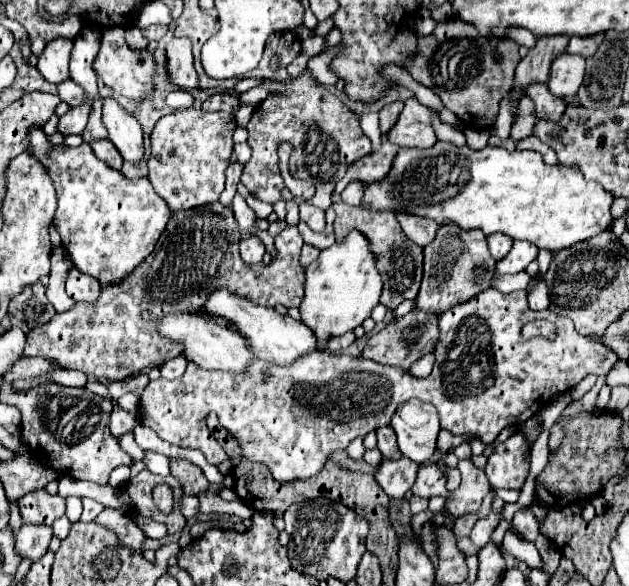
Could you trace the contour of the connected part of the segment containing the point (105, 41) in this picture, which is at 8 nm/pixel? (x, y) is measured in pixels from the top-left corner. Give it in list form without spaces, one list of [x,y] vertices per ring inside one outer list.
[[[115,25],[115,27],[109,27],[103,31],[101,49],[99,49],[99,55],[93,63],[93,69],[103,79],[105,85],[109,85],[115,93],[129,97],[133,101],[145,101],[155,93],[153,79],[157,75],[157,63],[153,59],[153,53],[147,49],[141,49],[141,51],[131,49],[125,43],[125,33],[123,33],[121,25]]]

